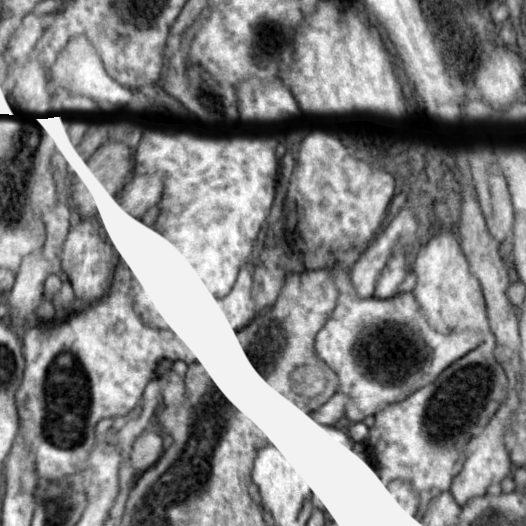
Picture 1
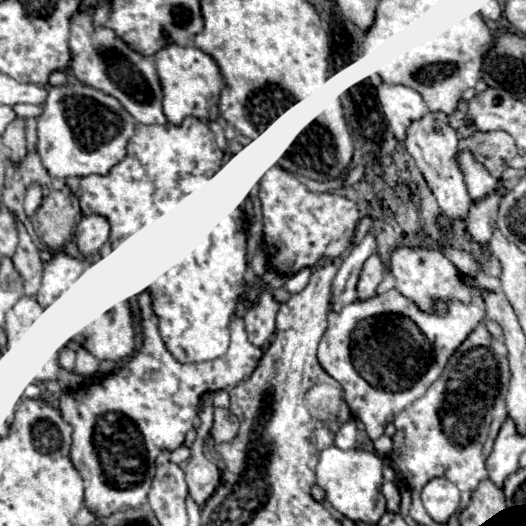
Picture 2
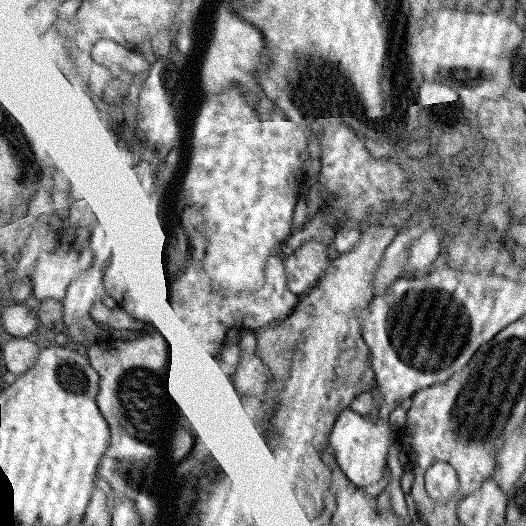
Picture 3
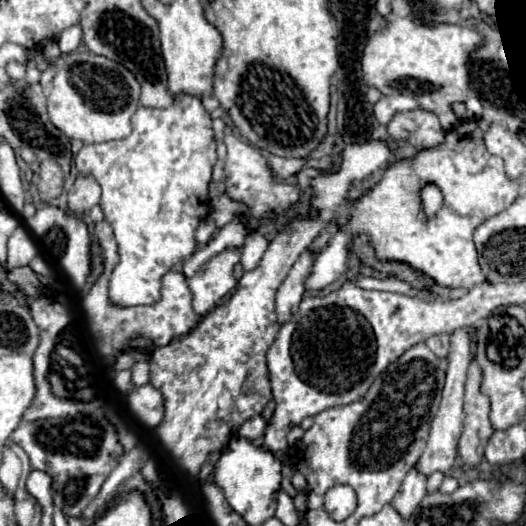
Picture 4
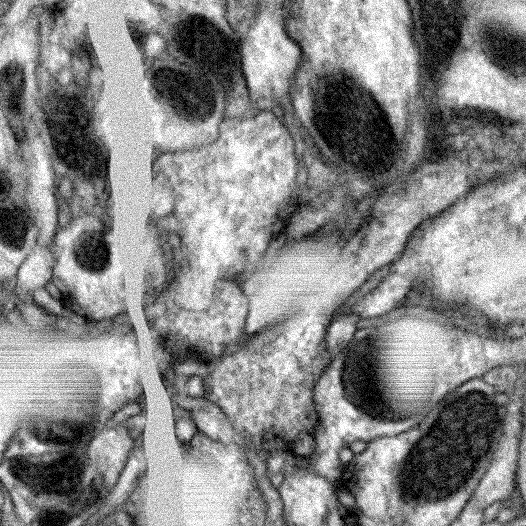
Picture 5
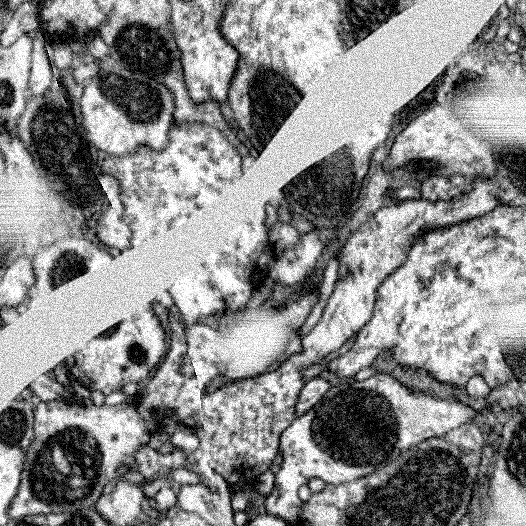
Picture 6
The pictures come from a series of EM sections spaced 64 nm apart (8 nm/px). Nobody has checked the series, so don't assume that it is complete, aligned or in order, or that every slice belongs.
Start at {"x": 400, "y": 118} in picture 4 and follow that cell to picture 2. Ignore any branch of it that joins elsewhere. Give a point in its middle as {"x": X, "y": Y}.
{"x": 434, "y": 153}

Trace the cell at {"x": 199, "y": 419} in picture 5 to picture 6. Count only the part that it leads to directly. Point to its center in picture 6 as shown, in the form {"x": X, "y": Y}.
{"x": 197, "y": 498}

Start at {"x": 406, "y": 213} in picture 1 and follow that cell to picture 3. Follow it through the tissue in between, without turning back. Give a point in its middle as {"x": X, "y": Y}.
{"x": 395, "y": 264}

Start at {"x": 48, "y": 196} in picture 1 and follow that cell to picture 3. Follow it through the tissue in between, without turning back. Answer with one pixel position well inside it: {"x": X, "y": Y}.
{"x": 83, "y": 210}

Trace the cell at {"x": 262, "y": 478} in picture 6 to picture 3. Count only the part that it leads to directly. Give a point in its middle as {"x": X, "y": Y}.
{"x": 364, "y": 404}

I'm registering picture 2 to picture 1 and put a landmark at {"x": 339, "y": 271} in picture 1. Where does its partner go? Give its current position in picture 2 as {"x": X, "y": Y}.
{"x": 322, "y": 285}

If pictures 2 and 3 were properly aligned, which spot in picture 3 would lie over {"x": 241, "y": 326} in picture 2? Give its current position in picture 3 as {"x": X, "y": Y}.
{"x": 280, "y": 271}

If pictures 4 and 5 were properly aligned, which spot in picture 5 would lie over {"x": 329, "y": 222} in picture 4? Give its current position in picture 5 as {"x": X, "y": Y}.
{"x": 395, "y": 251}

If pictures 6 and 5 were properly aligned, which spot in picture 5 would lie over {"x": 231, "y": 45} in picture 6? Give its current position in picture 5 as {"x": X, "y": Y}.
{"x": 292, "y": 37}

